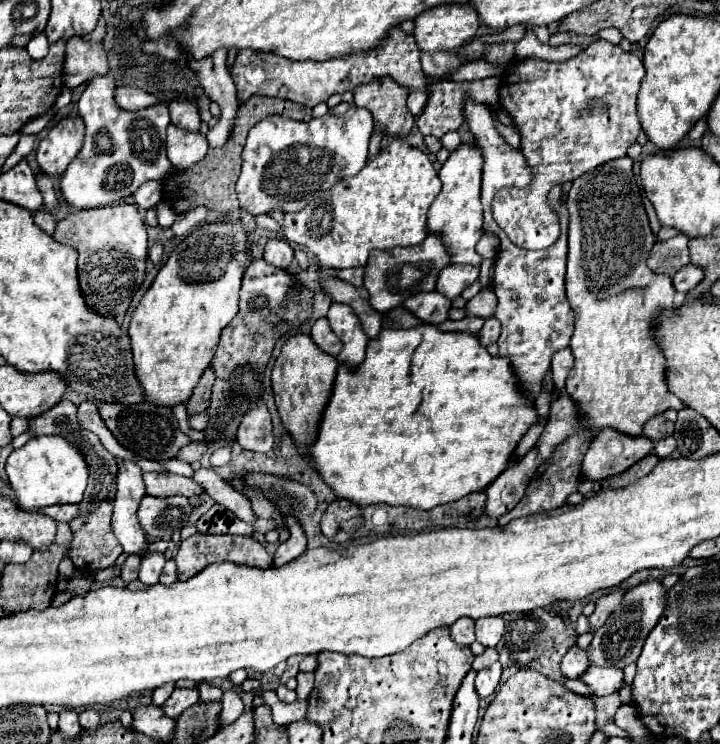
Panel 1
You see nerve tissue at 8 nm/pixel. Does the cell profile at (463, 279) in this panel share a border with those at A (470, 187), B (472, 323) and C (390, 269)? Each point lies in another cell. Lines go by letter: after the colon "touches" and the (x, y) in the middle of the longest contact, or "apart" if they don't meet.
A: touches (465, 264)
B: apart
C: touches (439, 274)

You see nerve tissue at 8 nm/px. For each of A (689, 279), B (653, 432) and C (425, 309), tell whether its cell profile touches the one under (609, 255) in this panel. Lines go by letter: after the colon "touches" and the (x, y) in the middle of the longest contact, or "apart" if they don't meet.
A: touches (674, 287)
B: touches (648, 420)
C: apart

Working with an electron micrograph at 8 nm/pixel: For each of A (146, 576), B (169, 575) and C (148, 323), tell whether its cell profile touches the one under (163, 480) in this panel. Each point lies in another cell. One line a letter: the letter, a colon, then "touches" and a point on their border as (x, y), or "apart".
A: apart
B: apart
C: apart

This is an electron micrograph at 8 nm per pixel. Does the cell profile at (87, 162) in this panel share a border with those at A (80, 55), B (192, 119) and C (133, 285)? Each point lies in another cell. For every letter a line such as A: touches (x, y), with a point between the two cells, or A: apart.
A: touches (97, 75)
B: touches (169, 115)
C: touches (95, 207)

